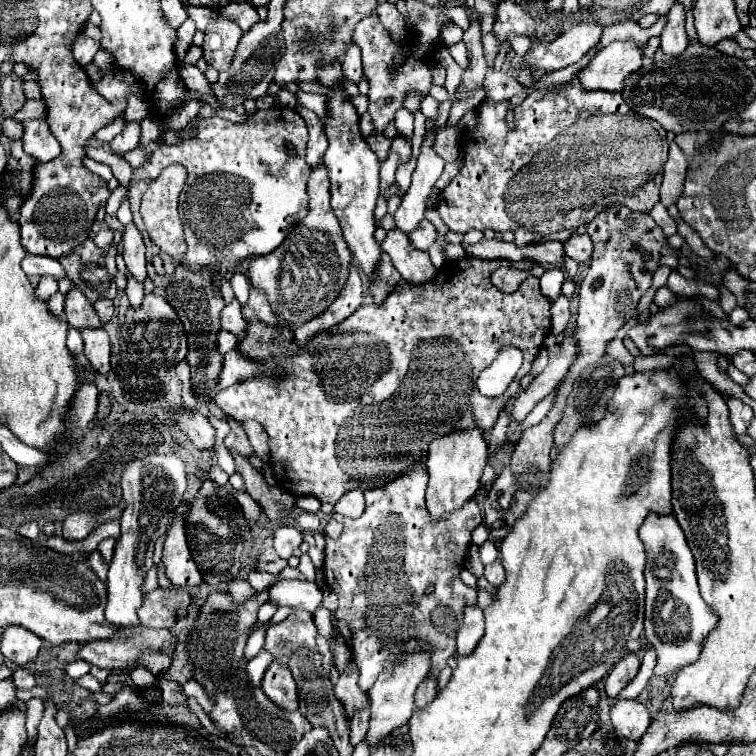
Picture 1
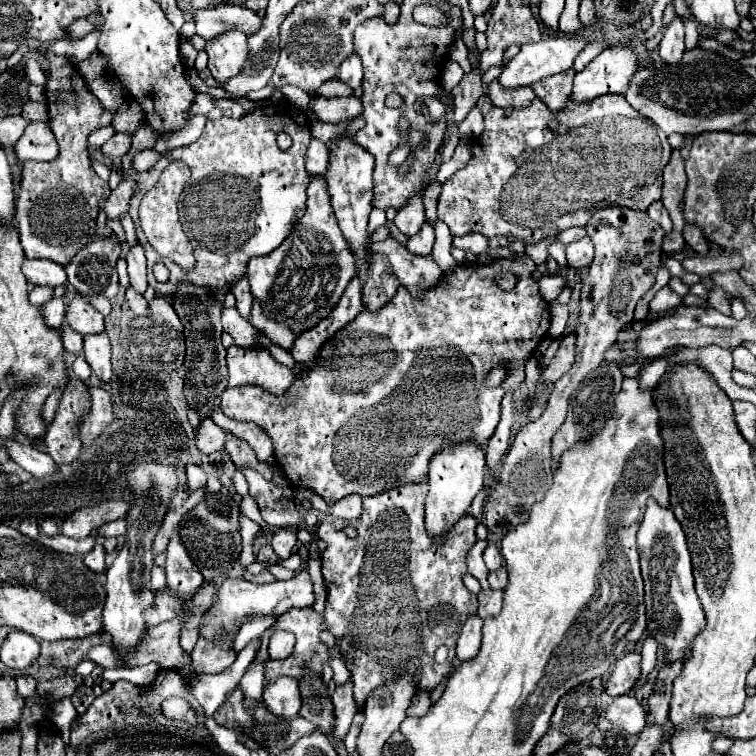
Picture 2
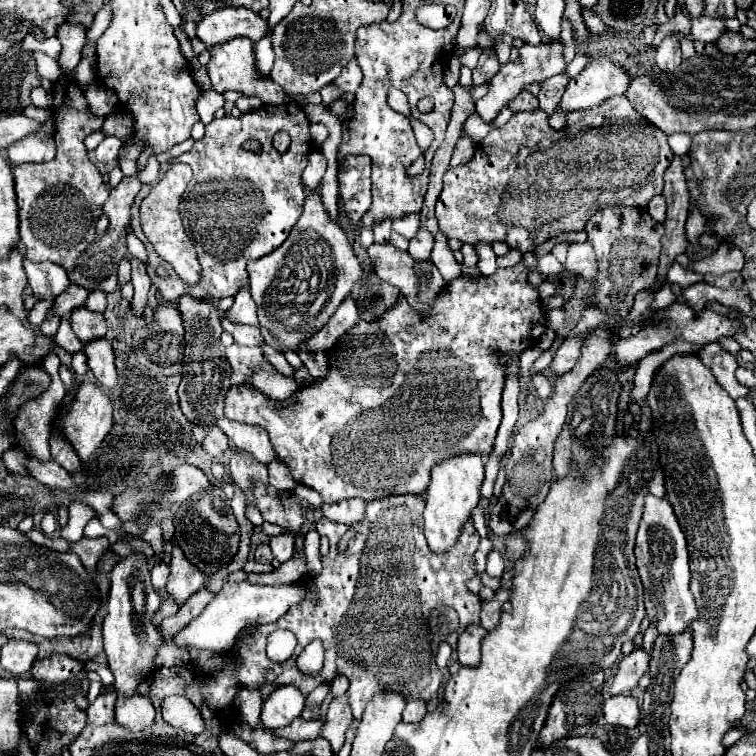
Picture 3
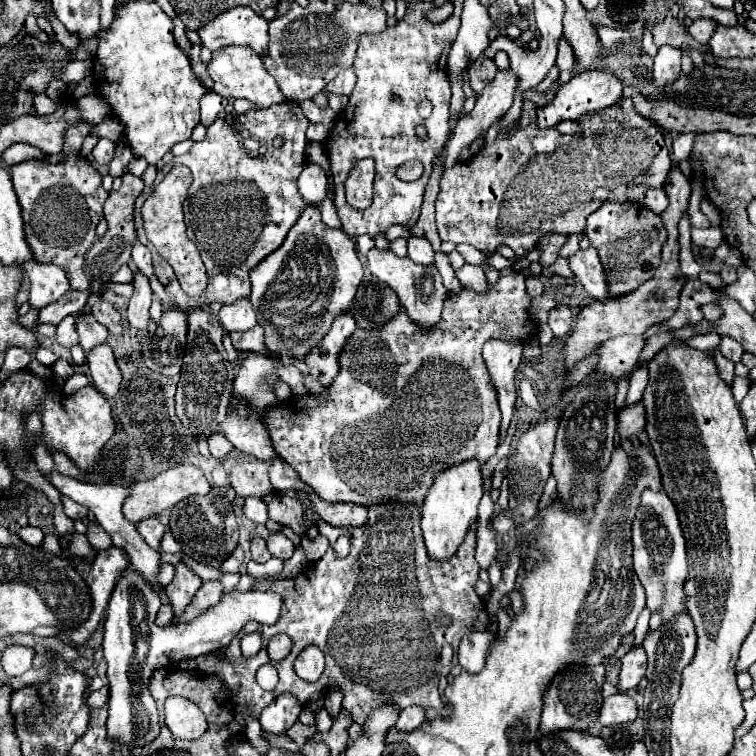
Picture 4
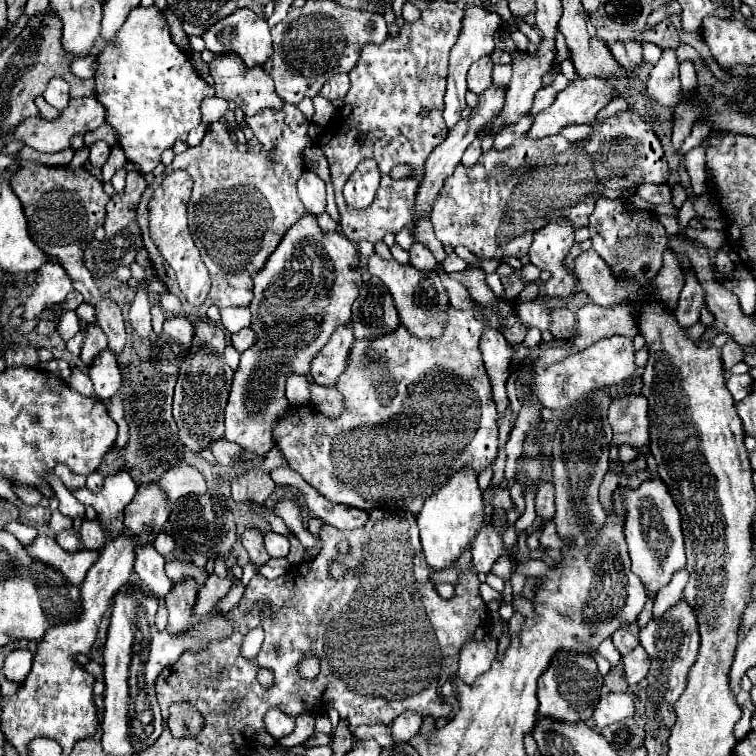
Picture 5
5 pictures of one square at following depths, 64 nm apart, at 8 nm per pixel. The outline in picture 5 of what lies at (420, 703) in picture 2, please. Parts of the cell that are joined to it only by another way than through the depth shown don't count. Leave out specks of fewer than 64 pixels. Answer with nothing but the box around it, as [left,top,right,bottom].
[392,712,422,744]

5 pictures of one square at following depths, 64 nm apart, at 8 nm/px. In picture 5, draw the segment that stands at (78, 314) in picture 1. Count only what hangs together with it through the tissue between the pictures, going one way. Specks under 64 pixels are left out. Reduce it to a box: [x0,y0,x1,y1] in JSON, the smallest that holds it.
[80,324,108,366]

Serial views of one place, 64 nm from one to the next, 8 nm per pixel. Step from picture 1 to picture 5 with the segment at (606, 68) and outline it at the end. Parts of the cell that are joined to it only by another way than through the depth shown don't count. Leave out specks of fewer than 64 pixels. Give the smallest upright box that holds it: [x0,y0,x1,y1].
[526,78,612,140]

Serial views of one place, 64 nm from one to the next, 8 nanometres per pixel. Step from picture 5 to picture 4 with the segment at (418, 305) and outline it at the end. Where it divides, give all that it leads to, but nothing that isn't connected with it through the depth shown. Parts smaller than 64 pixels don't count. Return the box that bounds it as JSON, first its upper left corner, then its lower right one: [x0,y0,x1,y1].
[366,248,448,330]

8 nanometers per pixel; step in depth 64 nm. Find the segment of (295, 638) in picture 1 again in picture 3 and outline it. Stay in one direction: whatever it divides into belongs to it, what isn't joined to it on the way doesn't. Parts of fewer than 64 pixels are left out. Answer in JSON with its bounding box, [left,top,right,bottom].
[223,494,480,720]

